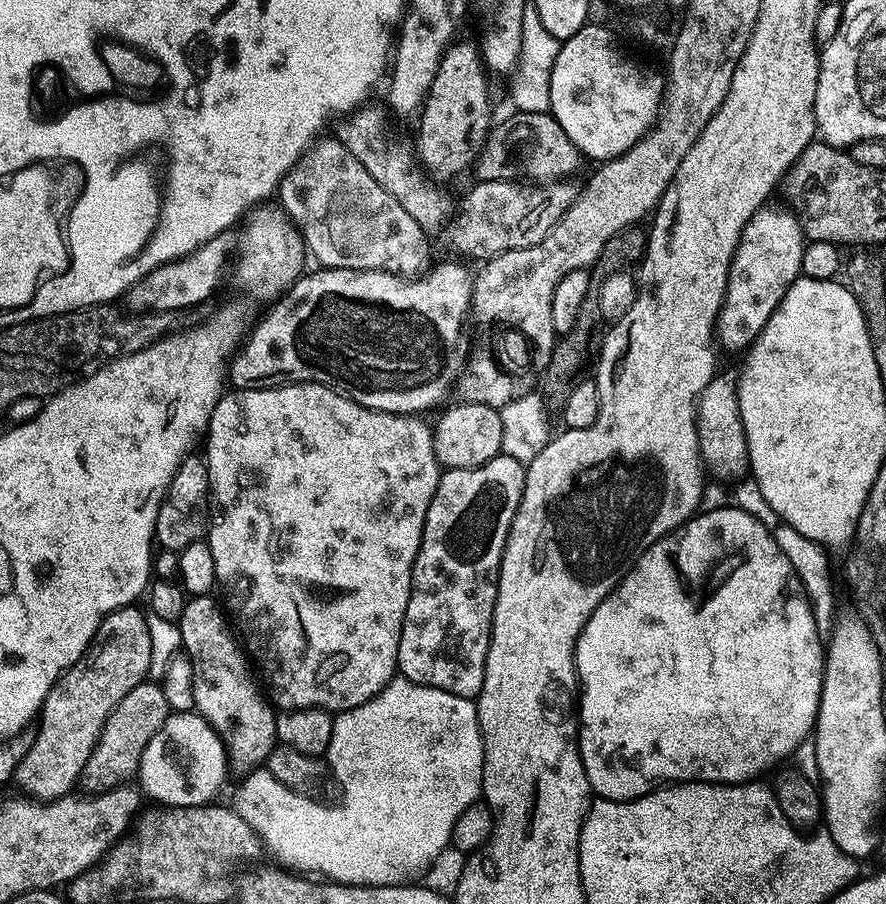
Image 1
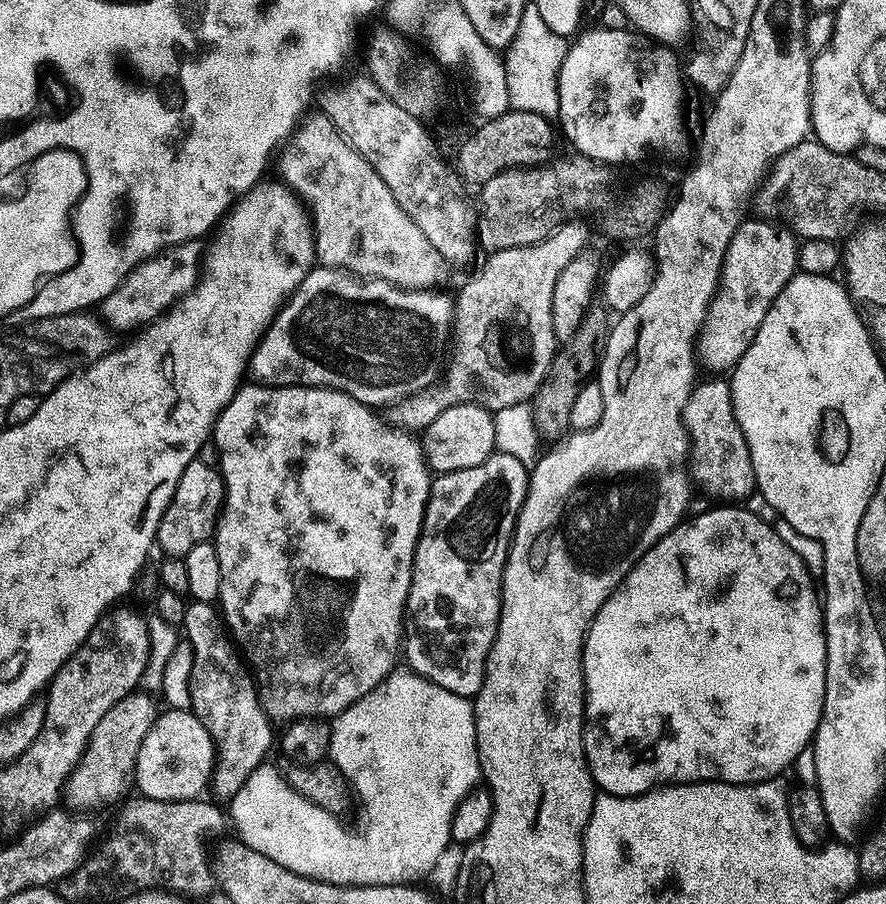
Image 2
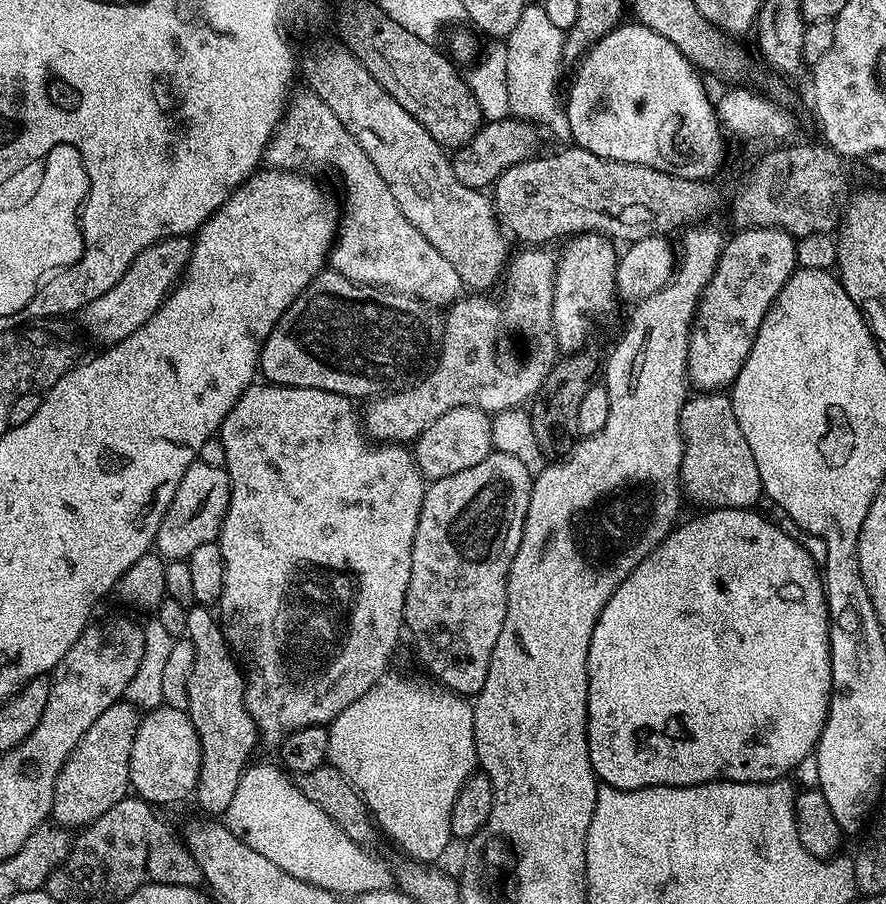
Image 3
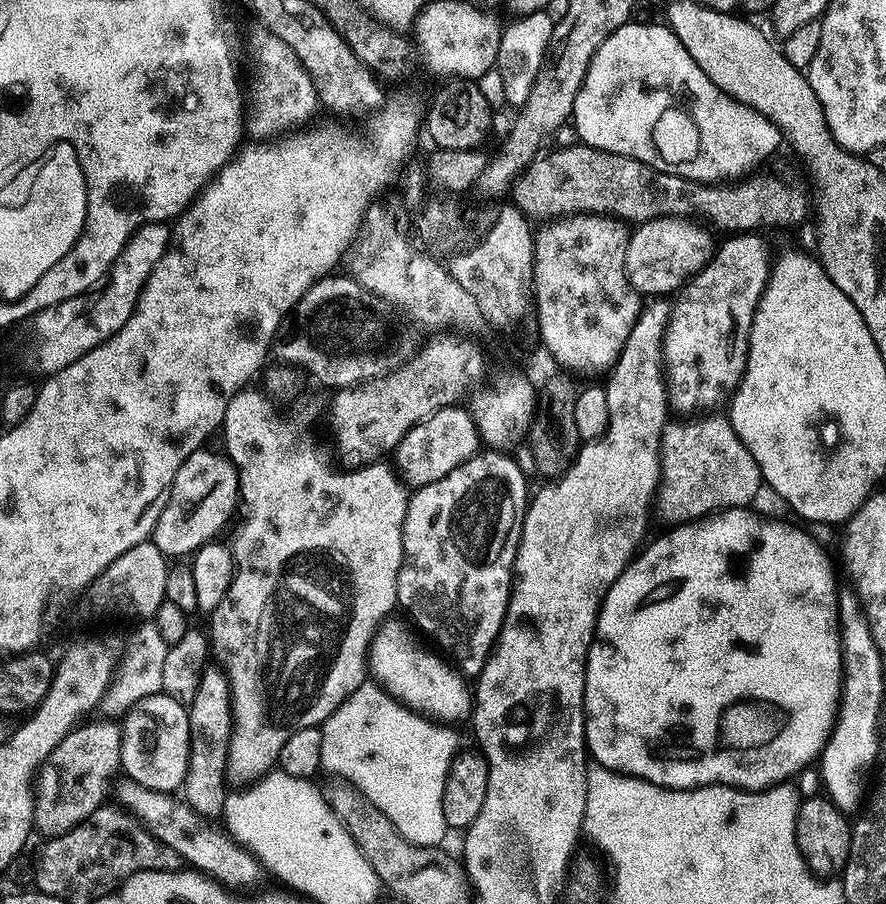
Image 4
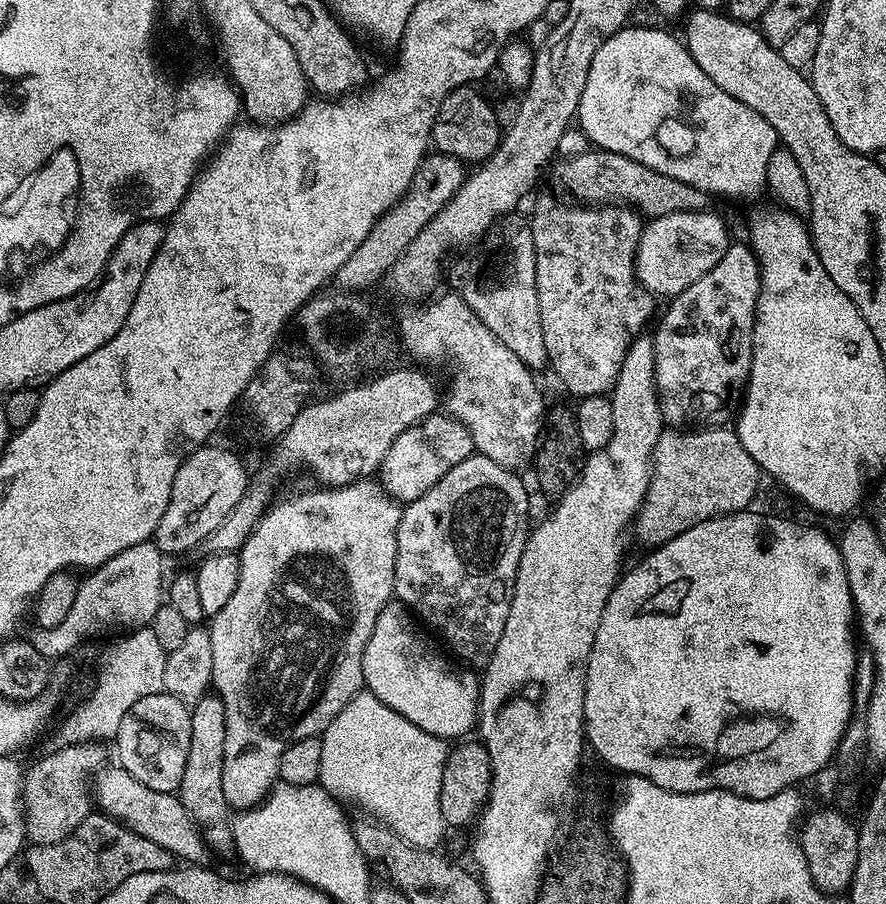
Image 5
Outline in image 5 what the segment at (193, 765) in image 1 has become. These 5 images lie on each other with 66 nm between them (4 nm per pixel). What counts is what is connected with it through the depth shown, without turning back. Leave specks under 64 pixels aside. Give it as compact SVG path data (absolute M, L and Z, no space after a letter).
M165 691L142 698L142 702L134 702L126 718L122 718L114 737L116 752L120 755L119 767L126 769L134 778L138 778L142 786L150 786L150 790L175 793L182 782L182 770L186 770L186 754L190 754L191 717L189 705L169 696Z

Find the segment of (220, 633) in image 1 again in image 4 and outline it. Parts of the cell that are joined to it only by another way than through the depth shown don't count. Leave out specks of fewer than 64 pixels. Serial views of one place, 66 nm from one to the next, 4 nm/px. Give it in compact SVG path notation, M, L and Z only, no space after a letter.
M205 667L194 693L194 702L187 705L187 710L190 722L190 754L182 796L198 814L216 818L223 813L224 803L230 791L229 785L224 785L224 780L229 779L228 747L231 744L234 725L232 690L228 685L228 675L222 667Z

